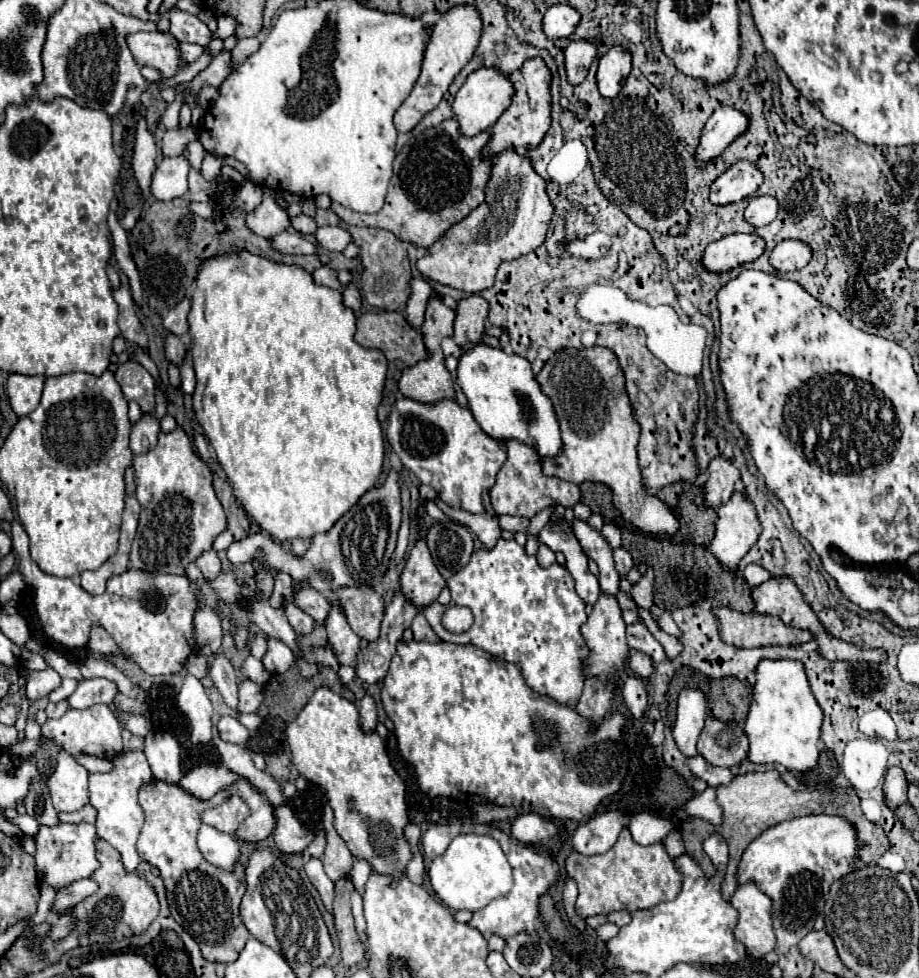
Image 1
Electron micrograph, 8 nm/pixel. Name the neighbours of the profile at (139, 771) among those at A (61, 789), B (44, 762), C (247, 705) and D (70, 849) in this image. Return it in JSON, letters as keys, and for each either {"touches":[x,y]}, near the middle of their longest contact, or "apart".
{"A":{"touches":[88,789]},"B":{"touches":[117,754]},"C":"apart","D":{"touches":[95,830]}}

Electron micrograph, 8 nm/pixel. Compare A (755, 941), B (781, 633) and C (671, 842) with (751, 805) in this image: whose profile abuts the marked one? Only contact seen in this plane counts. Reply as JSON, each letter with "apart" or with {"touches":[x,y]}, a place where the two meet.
{"A":{"touches":[733,892]},"B":"apart","C":{"touches":[682,838]}}

